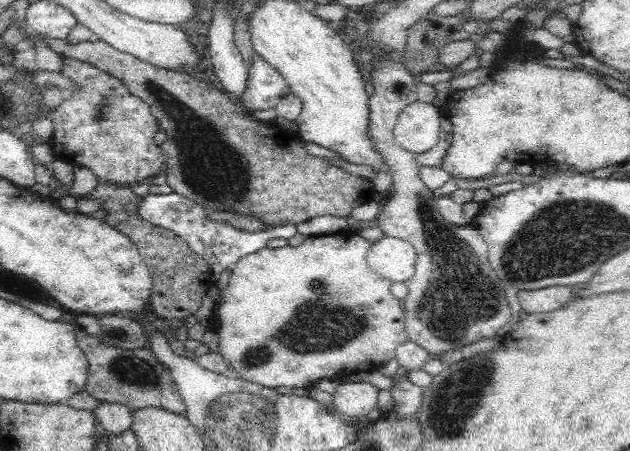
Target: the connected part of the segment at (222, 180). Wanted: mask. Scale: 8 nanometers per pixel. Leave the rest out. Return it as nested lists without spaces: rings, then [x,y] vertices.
[[[41,38],[62,58],[74,58],[89,62],[92,66],[109,72],[121,80],[127,89],[150,105],[151,113],[158,119],[159,128],[165,131],[166,140],[161,146],[166,161],[167,184],[174,192],[216,211],[251,214],[263,222],[288,222],[298,224],[316,216],[332,215],[348,217],[360,204],[372,200],[375,193],[372,180],[357,177],[335,167],[324,157],[307,152],[300,133],[293,133],[276,126],[270,129],[266,123],[252,119],[246,109],[224,91],[198,82],[191,75],[161,69],[134,56],[119,52],[104,41],[92,39],[70,43],[67,39]]]

